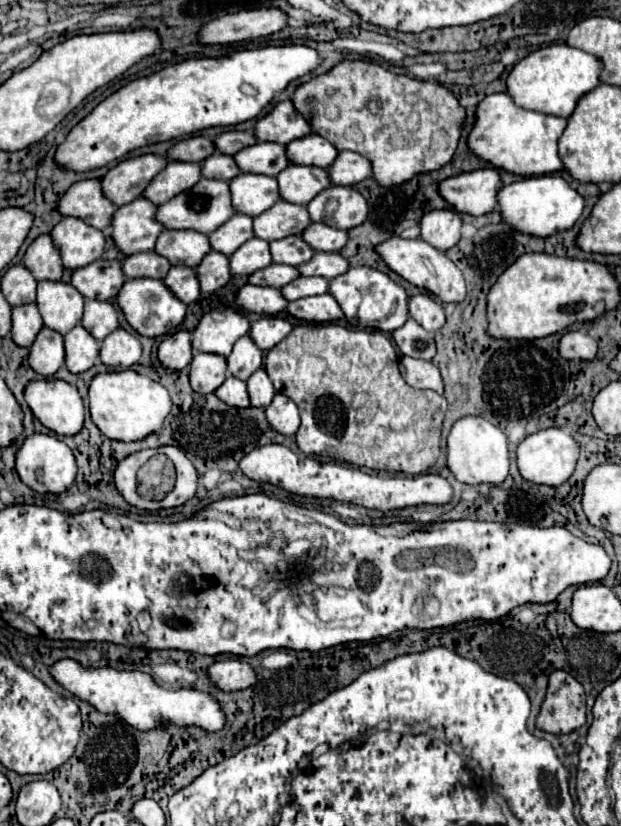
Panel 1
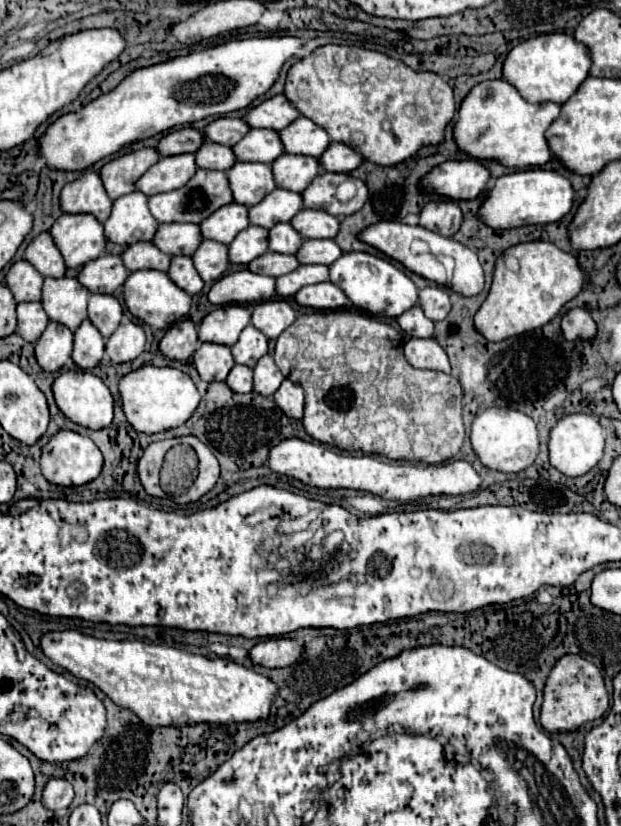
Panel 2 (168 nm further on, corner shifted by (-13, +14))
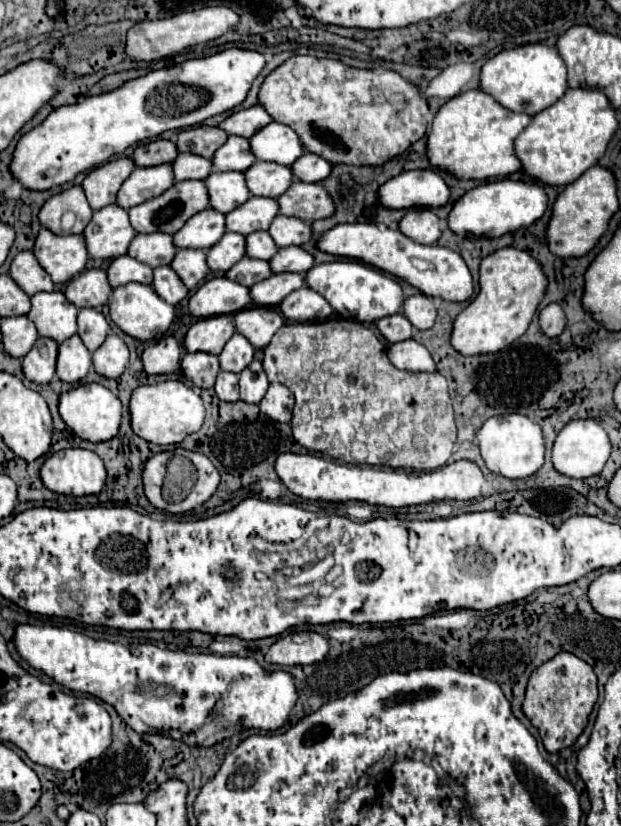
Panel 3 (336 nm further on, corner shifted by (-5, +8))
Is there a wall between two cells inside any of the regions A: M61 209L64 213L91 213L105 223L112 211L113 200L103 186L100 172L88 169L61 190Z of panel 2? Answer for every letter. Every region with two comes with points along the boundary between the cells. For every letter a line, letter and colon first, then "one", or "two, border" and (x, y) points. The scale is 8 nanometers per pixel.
A: one

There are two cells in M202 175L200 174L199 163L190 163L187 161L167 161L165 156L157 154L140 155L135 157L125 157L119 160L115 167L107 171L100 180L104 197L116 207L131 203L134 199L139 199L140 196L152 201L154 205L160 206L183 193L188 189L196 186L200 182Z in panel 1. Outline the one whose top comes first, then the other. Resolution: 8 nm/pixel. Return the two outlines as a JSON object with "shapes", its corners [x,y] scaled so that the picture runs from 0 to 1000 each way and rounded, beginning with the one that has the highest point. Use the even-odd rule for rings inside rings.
{"shapes":[[[[253,186],[225,190],[209,188],[192,194],[185,202],[159,217],[167,238],[187,247],[187,251],[224,241],[237,230],[238,222],[264,206],[269,197],[266,189]]],[[[272,195],[262,207],[238,222],[237,230],[229,235],[248,248],[258,249],[316,225],[322,220],[320,197],[306,197],[301,195]]]]}

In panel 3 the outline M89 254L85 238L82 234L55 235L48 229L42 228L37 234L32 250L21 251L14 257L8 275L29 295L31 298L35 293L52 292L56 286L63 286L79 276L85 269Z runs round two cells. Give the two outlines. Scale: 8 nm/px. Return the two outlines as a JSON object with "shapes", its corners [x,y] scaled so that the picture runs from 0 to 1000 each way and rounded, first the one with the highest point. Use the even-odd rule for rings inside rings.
{"shapes":[[[[68,276],[52,303],[89,346],[106,345],[138,327],[143,308],[132,283],[89,285]]],[[[53,303],[34,304],[23,311],[13,333],[47,357],[90,350],[81,333],[63,321]]]]}

